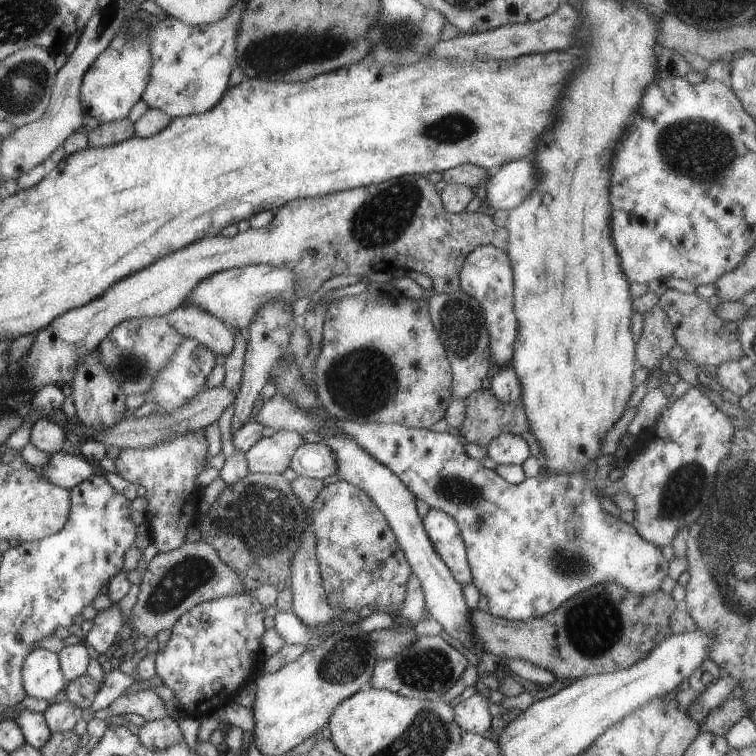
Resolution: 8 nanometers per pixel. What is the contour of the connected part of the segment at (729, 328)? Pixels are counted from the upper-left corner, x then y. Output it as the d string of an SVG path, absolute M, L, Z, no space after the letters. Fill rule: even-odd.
M667 289L658 297L658 305L665 311L673 326L675 343L683 348L685 358L689 358L697 368L703 364L719 366L721 362L737 361L743 355L737 334L739 321L721 320L706 299L699 298L695 293Z

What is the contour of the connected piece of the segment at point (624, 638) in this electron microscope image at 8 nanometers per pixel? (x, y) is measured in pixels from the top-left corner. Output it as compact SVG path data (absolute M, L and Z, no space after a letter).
M597 582L595 586L589 586L571 598L567 598L547 614L539 618L531 618L527 622L511 621L493 616L480 609L469 611L469 626L471 626L471 640L481 650L500 656L502 659L517 659L530 662L533 666L539 666L543 670L552 673L556 679L585 678L586 676L605 674L623 670L639 662L653 650L661 640L672 635L669 625L669 616L678 607L670 594L657 590L653 594L631 594L617 582Z

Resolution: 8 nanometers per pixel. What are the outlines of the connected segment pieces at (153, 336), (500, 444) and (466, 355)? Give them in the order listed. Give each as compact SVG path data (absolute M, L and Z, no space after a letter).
M166 315L149 318L129 318L114 326L95 346L94 351L99 354L101 364L109 370L111 378L117 380L119 388L125 396L129 394L147 393L151 382L155 380L157 372L169 362L175 354L177 346L183 342L184 337L177 334L173 326L169 326Z
M499 434L486 446L487 461L493 460L496 465L521 465L530 454L527 442L521 436L515 434Z
M463 291L452 293L432 293L428 299L429 320L445 347L445 354L451 365L452 398L466 399L481 386L481 382L489 370L489 334L485 330L481 306Z

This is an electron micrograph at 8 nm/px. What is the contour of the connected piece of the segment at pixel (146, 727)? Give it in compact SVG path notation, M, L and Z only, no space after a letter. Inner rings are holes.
M169 716L159 720L145 721L143 726L135 729L141 744L149 750L165 750L181 740L181 730L177 727L177 720Z

